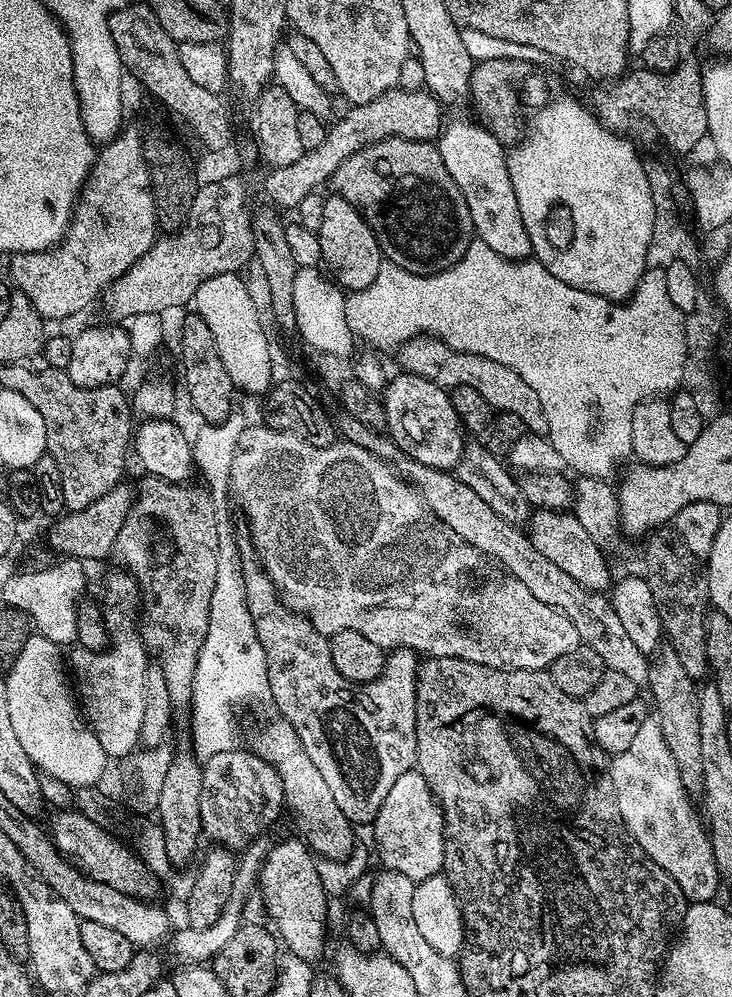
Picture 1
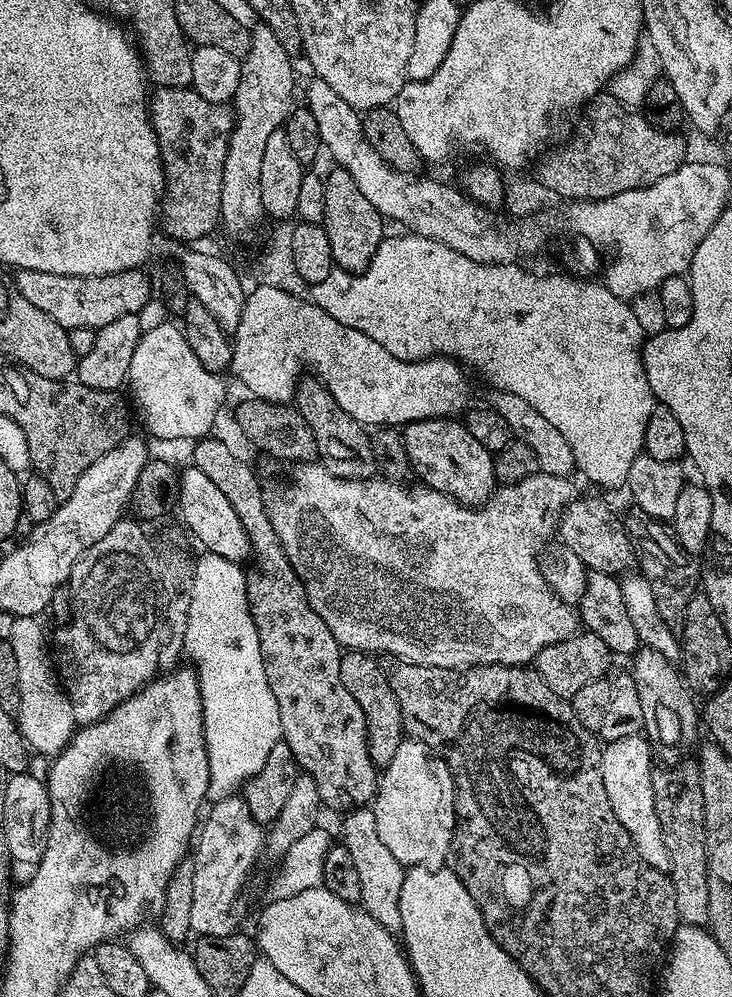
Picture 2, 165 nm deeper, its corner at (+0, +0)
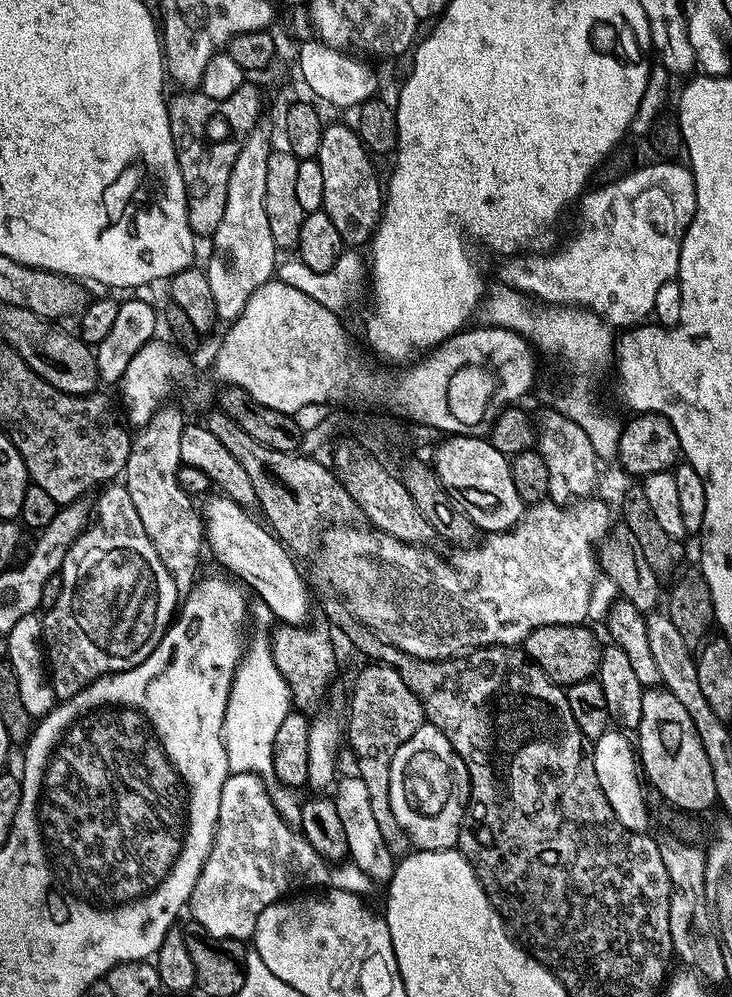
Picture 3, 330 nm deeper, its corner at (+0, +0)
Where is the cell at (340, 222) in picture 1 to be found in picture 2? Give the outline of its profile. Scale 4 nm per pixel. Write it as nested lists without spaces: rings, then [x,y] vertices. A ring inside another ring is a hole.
[[[333,167],[332,173],[327,173],[324,185],[326,186],[326,214],[324,215],[324,229],[326,238],[330,238],[332,262],[335,267],[345,272],[362,272],[374,258],[378,246],[386,235],[386,221],[370,201],[358,190],[354,178],[344,168]]]

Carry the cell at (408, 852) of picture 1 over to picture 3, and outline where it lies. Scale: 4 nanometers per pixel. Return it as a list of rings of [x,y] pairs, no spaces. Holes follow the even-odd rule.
[[[425,722],[398,750],[390,766],[390,810],[417,849],[455,849],[468,806],[468,771],[446,734]]]

